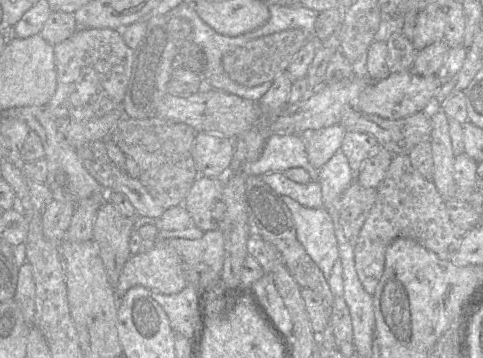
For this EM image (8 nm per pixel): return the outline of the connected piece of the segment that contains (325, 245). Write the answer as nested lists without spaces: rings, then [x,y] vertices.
[[[288,196],[281,197],[292,213],[298,241],[329,280],[334,263],[339,259],[331,216],[324,207],[307,208]]]

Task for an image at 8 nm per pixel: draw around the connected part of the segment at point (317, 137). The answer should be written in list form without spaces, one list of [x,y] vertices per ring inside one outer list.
[[[334,124],[310,133],[303,133],[306,152],[311,165],[320,169],[341,148],[346,130],[342,124]]]

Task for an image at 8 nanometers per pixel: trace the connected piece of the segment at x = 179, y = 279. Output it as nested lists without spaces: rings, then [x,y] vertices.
[[[157,244],[152,250],[130,255],[114,288],[117,304],[134,286],[165,295],[177,294],[187,286],[179,254],[168,245]]]

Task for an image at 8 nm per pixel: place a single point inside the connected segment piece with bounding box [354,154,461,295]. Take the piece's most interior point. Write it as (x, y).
(408, 205)

